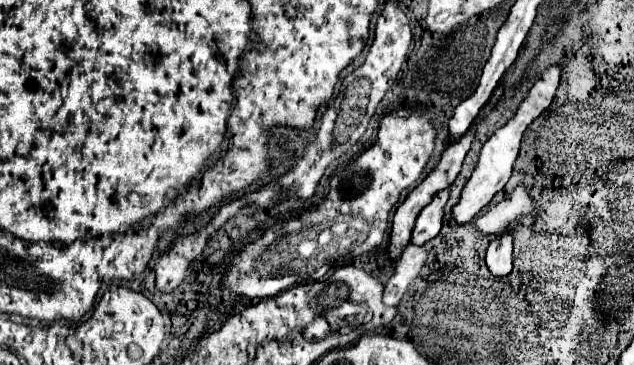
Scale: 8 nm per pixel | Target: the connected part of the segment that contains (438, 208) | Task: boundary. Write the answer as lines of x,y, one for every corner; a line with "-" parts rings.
442,190
438,192
432,202
420,212
418,220
416,220
416,226
412,230
412,244
414,246
422,246
426,244
428,240
436,238
440,228
442,228
442,208
448,200
448,190

